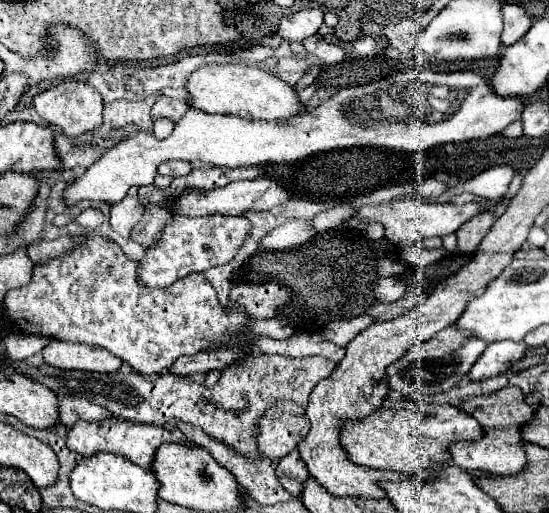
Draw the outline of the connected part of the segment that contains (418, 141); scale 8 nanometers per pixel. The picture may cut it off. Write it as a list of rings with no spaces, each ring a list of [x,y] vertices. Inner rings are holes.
[[[377,70],[379,74],[375,74],[375,80],[369,82],[369,84],[363,84],[363,86],[353,86],[353,88],[343,88],[339,90],[331,100],[323,102],[319,108],[311,110],[311,112],[305,112],[303,116],[297,116],[297,118],[291,118],[291,120],[283,120],[283,122],[261,122],[261,120],[241,120],[239,116],[215,116],[215,114],[207,114],[207,112],[199,112],[197,108],[189,108],[187,114],[175,124],[175,132],[165,138],[165,140],[157,140],[153,134],[137,134],[133,138],[127,138],[127,140],[121,140],[115,148],[107,150],[81,178],[77,178],[67,190],[65,190],[65,198],[69,204],[75,204],[79,200],[99,200],[99,202],[109,202],[109,204],[115,204],[119,200],[123,200],[127,196],[127,190],[131,186],[149,186],[153,184],[153,178],[155,178],[155,172],[157,172],[157,166],[161,162],[167,162],[167,160],[187,160],[187,162],[205,162],[205,164],[211,164],[211,166],[229,166],[229,168],[239,168],[239,166],[255,166],[255,164],[267,164],[267,162],[295,162],[295,160],[301,160],[301,158],[307,158],[309,154],[315,154],[315,152],[329,152],[329,150],[341,150],[341,148],[361,148],[361,146],[381,146],[381,148],[387,148],[387,150],[397,150],[397,152],[421,152],[421,150],[429,150],[433,146],[439,146],[439,144],[449,144],[449,142],[467,142],[467,140],[475,140],[475,138],[487,138],[487,136],[493,136],[497,132],[501,132],[507,124],[515,122],[521,119],[522,112],[525,108],[525,103],[521,98],[501,98],[497,96],[489,84],[473,74],[473,72],[453,72],[453,74],[435,74],[431,70],[405,70],[405,72],[397,72],[397,74],[391,74],[387,78],[383,78],[383,70]]]

